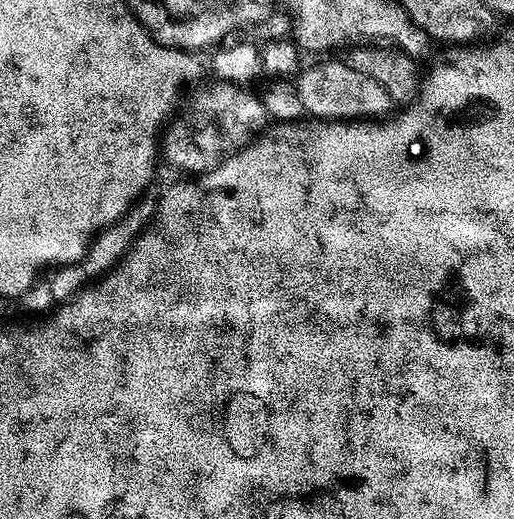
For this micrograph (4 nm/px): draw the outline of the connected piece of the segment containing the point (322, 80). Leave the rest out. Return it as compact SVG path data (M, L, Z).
M313 65L298 75L295 88L304 112L313 119L377 119L391 109L388 91L365 69Z

